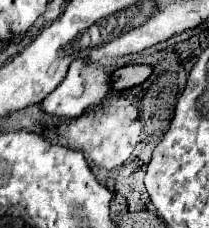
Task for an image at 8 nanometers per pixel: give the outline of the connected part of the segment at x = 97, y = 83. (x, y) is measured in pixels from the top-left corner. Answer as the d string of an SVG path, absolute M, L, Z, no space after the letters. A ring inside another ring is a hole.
M73 62L65 80L39 106L51 116L77 118L85 108L99 104L101 98L111 92L109 76L111 74L99 66L85 64L83 70L79 70L79 62Z

